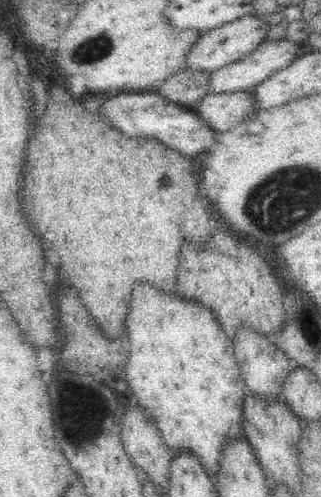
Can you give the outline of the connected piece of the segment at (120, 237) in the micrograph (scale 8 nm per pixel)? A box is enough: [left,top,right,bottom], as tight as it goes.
[22,83,214,344]

